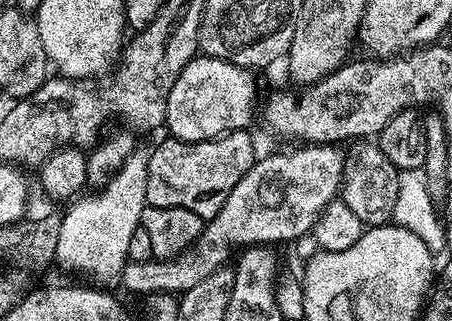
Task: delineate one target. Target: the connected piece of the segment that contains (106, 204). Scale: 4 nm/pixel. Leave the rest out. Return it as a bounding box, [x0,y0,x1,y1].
[55,150,148,280]

